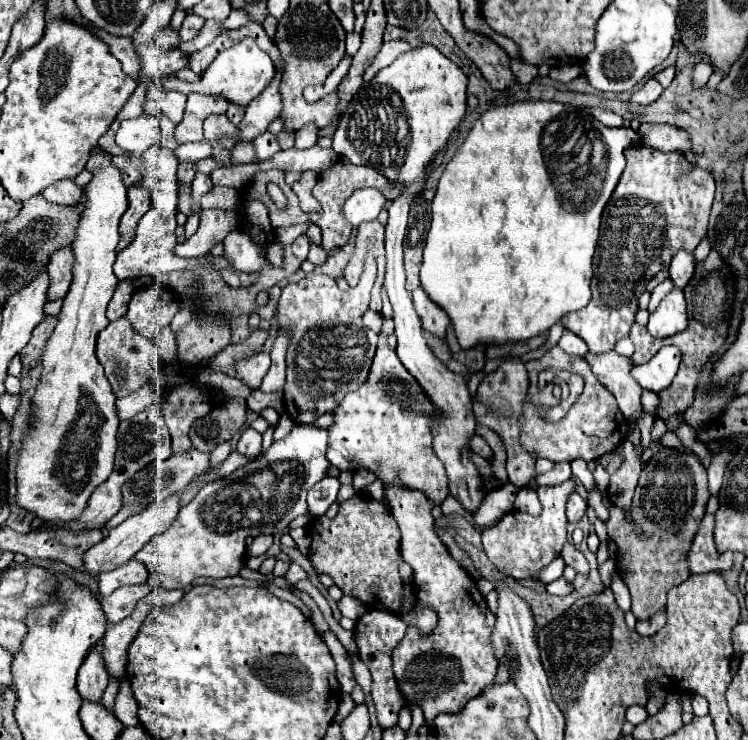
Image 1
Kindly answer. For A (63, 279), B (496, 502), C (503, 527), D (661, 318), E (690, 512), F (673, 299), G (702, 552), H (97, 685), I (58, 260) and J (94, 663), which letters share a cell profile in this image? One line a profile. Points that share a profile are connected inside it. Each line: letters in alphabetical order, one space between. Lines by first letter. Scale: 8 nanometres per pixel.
A I
B
C
D F
E
G
H J

